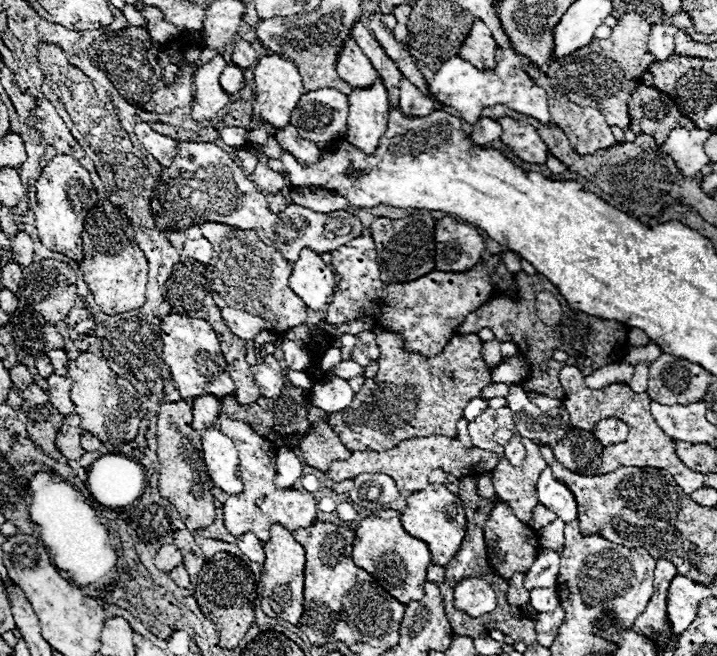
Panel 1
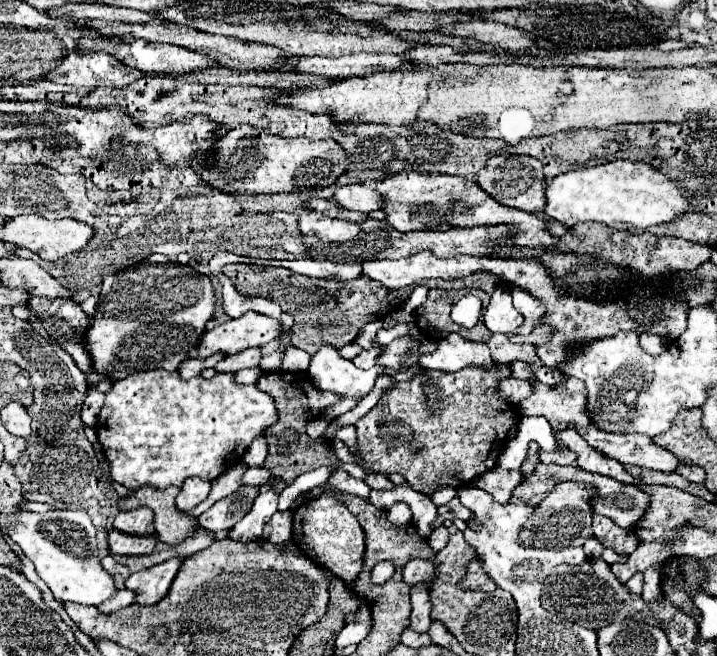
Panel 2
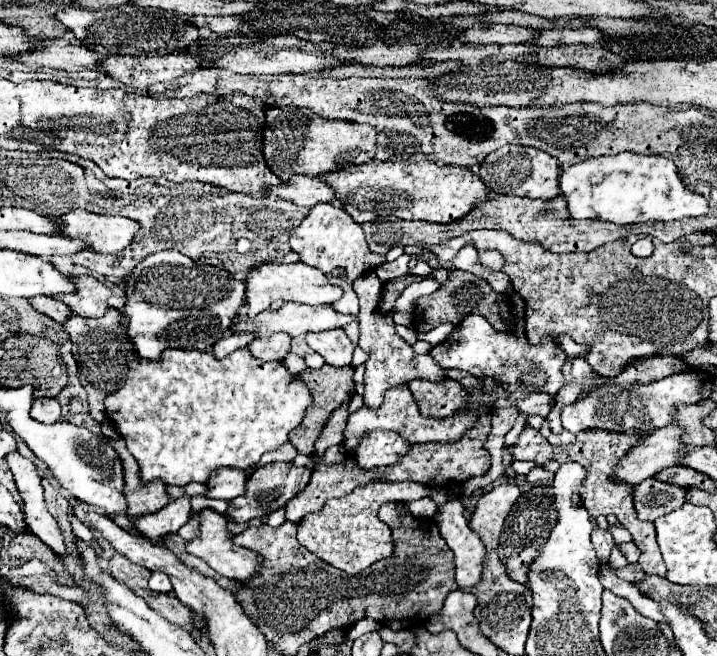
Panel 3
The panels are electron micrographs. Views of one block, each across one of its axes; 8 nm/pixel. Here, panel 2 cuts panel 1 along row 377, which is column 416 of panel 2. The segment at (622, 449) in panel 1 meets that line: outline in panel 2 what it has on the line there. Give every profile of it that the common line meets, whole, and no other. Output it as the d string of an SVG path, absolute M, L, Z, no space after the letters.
M410 560L402 570L404 582L406 584L428 582L430 580L430 568L434 568L434 564L430 560Z

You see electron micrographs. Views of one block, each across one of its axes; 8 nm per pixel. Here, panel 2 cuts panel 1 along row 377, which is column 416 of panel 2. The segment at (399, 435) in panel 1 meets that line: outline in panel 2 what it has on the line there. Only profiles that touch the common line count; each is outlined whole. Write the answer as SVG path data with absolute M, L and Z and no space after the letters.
M496 364L490 370L484 368L462 368L458 372L446 374L440 370L422 370L408 382L398 382L390 392L378 400L378 404L358 420L356 424L356 452L350 452L360 468L370 468L384 476L402 474L408 484L432 496L434 490L442 486L460 488L470 486L480 474L496 468L498 456L508 440L508 430L516 424L516 406L504 402L498 396L498 380L510 376L510 368Z

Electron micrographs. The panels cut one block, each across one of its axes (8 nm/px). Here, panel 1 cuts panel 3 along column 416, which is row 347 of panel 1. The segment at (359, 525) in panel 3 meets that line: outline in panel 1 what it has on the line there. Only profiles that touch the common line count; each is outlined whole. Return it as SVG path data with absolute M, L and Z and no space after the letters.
M492 340L492 342L484 342L482 344L482 356L488 362L490 368L494 368L500 360L502 360L502 352L500 352L500 342Z

